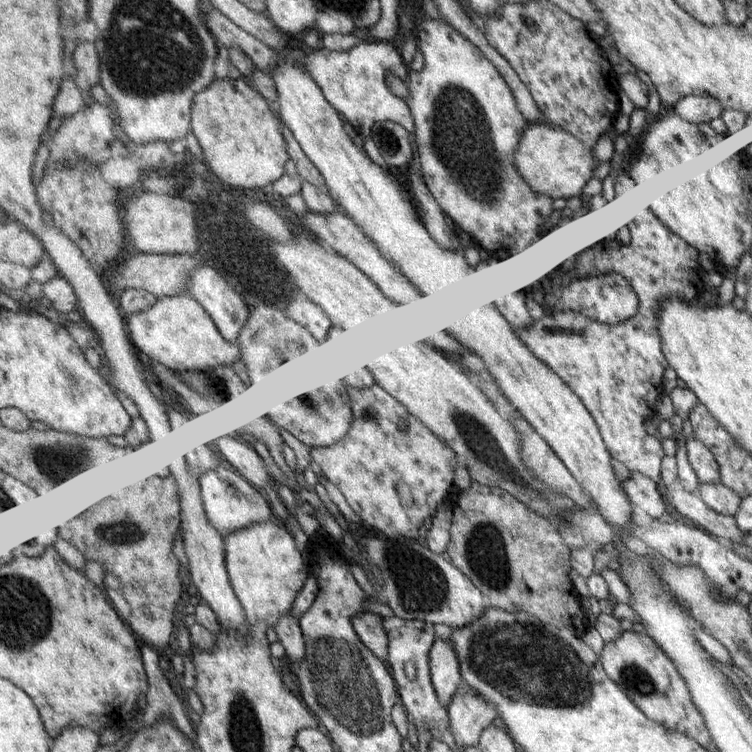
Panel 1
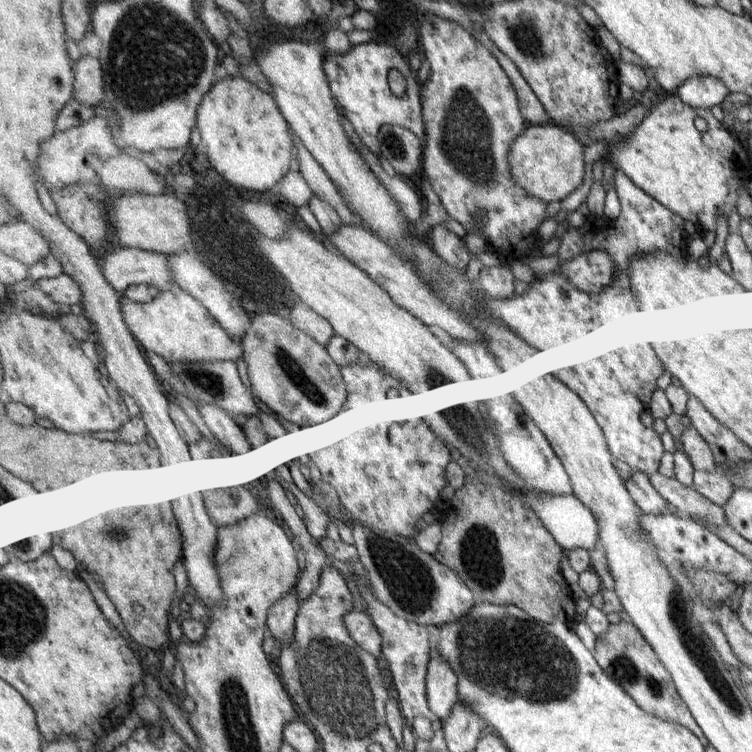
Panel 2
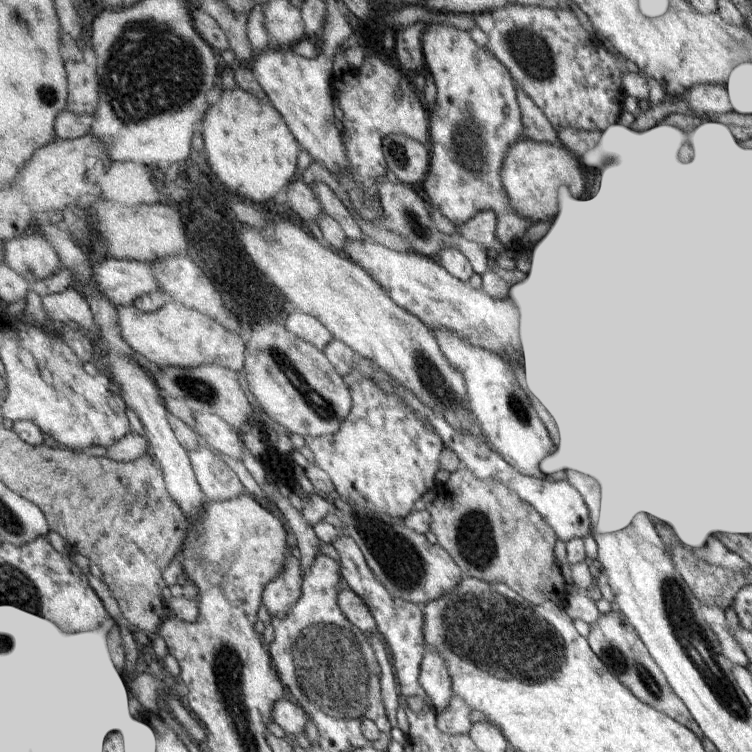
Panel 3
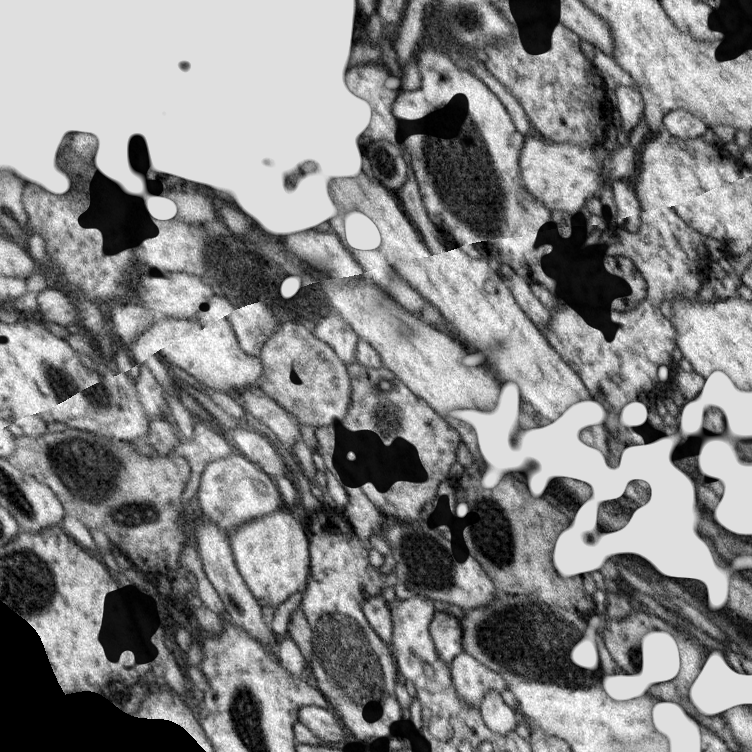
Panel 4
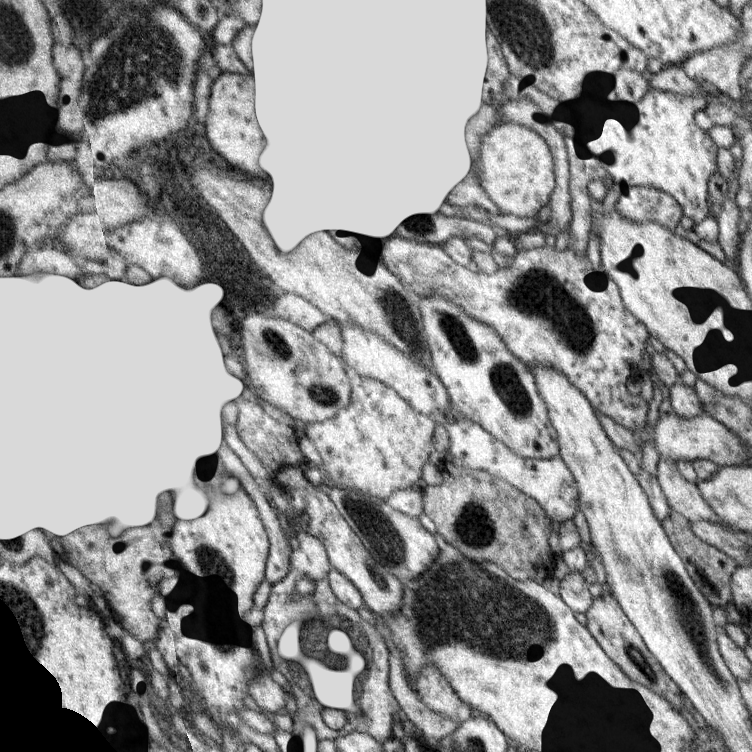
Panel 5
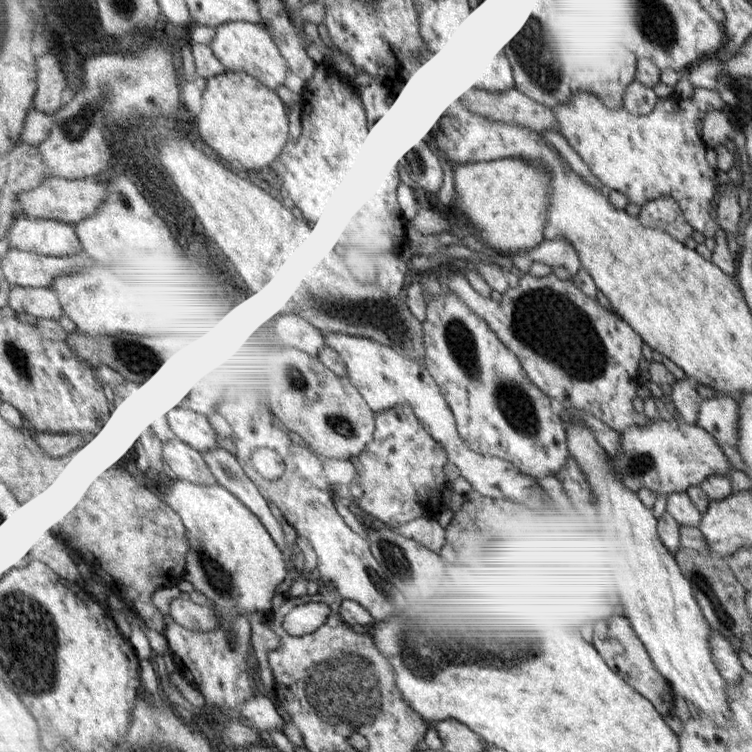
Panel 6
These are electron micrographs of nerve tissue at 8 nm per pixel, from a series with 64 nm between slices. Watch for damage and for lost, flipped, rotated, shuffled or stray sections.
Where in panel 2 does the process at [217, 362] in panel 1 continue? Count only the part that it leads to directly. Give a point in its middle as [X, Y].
[175, 327]

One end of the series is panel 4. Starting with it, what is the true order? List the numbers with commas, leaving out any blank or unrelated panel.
4, 1, 2, 3, 5, 6

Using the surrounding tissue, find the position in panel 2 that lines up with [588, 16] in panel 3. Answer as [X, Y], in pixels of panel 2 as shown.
[584, 2]

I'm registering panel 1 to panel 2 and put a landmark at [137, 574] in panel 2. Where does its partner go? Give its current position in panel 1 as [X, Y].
[142, 573]

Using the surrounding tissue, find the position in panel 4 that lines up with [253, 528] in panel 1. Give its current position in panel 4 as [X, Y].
[258, 512]

